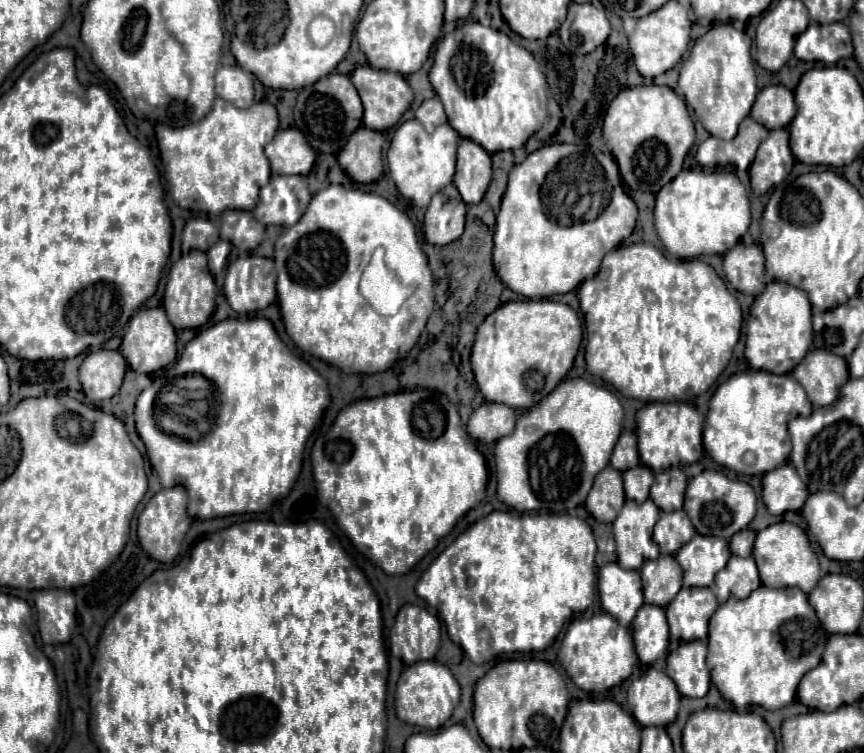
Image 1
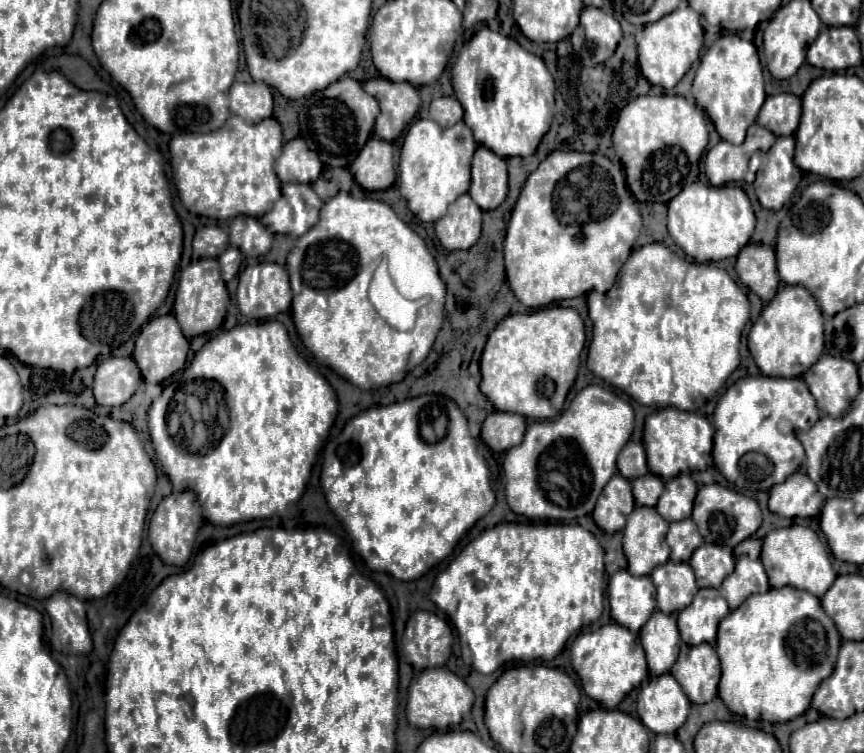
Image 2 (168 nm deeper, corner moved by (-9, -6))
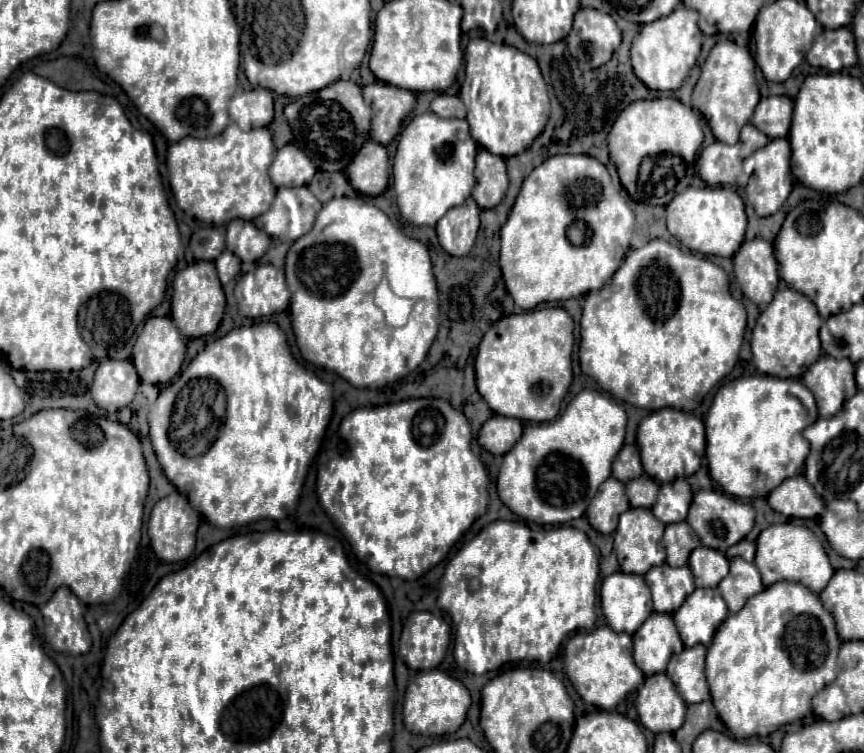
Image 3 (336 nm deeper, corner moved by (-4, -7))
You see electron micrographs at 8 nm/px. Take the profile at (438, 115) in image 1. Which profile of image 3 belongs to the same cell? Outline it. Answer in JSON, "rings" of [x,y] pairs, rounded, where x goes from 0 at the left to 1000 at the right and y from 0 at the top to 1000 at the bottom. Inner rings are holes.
{"rings":[[[509,124],[509,126],[505,126],[505,129],[500,131],[498,147],[505,150],[507,155],[512,155],[512,158],[521,158],[521,155],[537,158],[537,155],[539,155],[539,142],[537,142],[537,137],[532,134],[532,129],[528,129],[528,126],[516,126],[516,124]]]}

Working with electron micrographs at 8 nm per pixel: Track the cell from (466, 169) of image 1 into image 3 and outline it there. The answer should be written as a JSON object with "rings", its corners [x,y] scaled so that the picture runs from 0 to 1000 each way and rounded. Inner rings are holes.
{"rings":[[[556,198],[551,206],[549,235],[551,235],[551,248],[546,254],[546,262],[553,270],[553,275],[569,278],[579,272],[588,251],[588,232],[586,232],[583,211],[576,206],[569,206],[563,198]]]}

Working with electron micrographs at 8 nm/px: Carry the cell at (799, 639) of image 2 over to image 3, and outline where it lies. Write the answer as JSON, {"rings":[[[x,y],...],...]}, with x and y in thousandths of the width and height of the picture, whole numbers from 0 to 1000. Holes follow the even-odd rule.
{"rings":[[[903,772],[868,793],[861,806],[845,814],[831,833],[817,870],[817,899],[826,939],[840,965],[854,979],[891,976],[903,963],[919,960],[938,944],[940,926],[968,902],[968,870],[972,849],[965,822],[951,806],[944,788],[928,774]]]}

